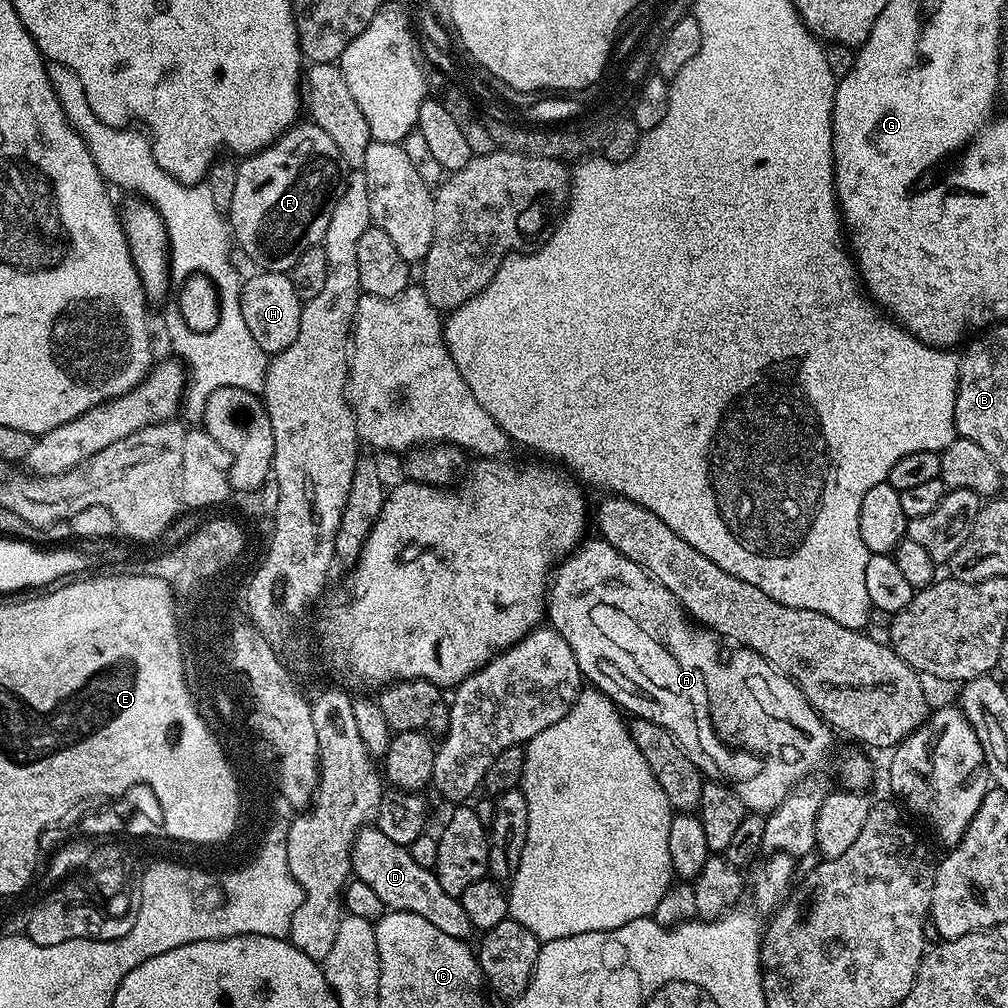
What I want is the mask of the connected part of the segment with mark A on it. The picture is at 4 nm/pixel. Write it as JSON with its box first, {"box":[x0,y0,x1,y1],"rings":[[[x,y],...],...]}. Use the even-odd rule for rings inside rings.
{"box":[546,538,833,814],"rings":[[[602,538],[595,539],[585,539],[575,551],[563,557],[555,565],[546,593],[547,623],[555,628],[558,634],[562,634],[570,650],[574,650],[574,662],[578,662],[581,677],[587,683],[589,680],[592,683],[589,685],[595,691],[603,692],[625,713],[633,712],[631,714],[633,717],[653,720],[658,726],[667,730],[684,747],[684,753],[696,763],[701,773],[709,781],[726,784],[732,788],[734,794],[742,798],[744,807],[749,813],[767,814],[774,811],[795,790],[797,784],[807,781],[815,773],[812,771],[819,766],[820,759],[827,754],[828,747],[832,744],[833,729],[829,728],[828,723],[817,714],[814,706],[810,706],[806,694],[802,694],[800,687],[783,672],[779,672],[770,662],[766,662],[766,658],[762,658],[749,648],[729,646],[715,632],[703,626],[697,626],[676,601],[674,594],[670,594],[670,590],[662,586],[662,582],[658,582],[644,568],[639,568],[634,562],[630,562],[630,558],[614,550],[614,546],[610,546]]]}

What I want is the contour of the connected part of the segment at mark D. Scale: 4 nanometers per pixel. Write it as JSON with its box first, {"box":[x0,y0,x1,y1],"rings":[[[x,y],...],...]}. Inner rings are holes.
{"box":[352,826,474,941],"rings":[[[375,826],[364,828],[352,843],[352,871],[355,879],[366,882],[366,886],[382,898],[385,909],[418,914],[418,918],[426,918],[430,926],[442,930],[442,934],[450,934],[450,938],[467,941],[468,935],[473,935],[474,929],[470,918],[466,918],[466,910],[462,910],[457,897],[442,890],[442,882],[438,882],[435,871],[429,865],[414,862],[405,845],[390,842],[390,838]]]}

